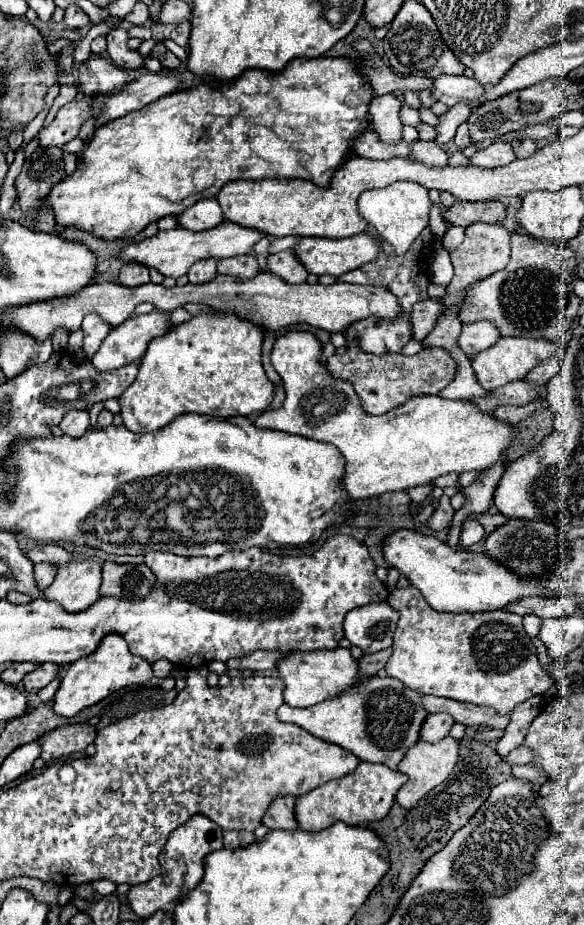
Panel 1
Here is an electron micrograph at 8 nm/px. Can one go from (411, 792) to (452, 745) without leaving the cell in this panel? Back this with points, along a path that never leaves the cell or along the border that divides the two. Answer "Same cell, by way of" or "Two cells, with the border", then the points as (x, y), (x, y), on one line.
Same cell, by way of (420, 781)

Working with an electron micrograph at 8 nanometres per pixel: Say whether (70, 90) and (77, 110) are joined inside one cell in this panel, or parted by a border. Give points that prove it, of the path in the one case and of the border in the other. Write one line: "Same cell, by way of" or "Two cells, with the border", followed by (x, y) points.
Two cells, with the border (44, 127), (49, 126), (55, 120), (57, 112), (65, 104), (69, 104), (69, 102), (73, 102), (73, 100), (79, 97)

